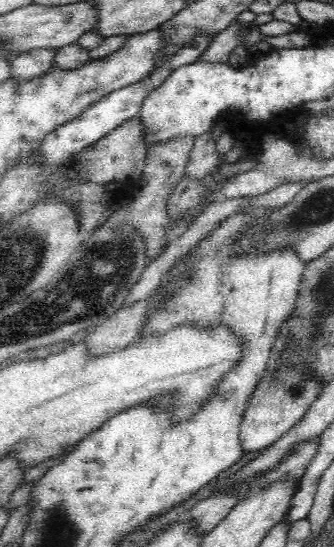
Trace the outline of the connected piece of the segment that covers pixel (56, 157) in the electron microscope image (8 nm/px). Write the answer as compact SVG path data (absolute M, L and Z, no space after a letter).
M200 33L198 37L194 37L194 41L186 43L186 47L178 49L176 55L172 55L170 59L166 60L164 65L160 65L156 71L152 71L150 77L146 77L138 83L132 83L132 85L124 86L116 91L112 91L89 105L78 117L67 121L64 125L57 127L52 133L46 135L38 150L42 152L42 160L46 164L62 164L68 163L71 160L74 153L82 151L84 147L88 147L90 143L96 143L99 139L102 139L108 135L108 133L114 131L121 123L128 121L128 119L134 119L139 114L142 102L144 98L156 87L159 86L166 78L168 78L176 69L184 67L184 65L190 65L197 61L197 57L207 50L210 45L211 39L209 35L203 35Z

